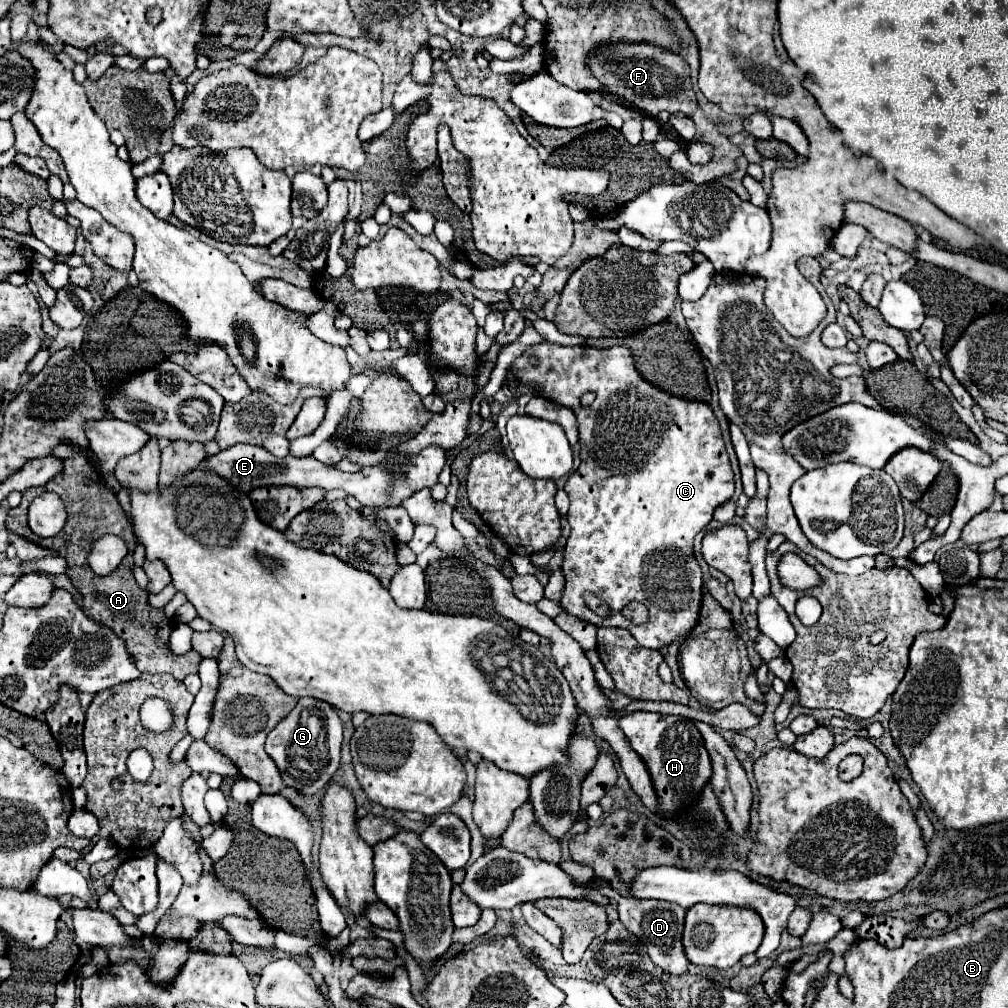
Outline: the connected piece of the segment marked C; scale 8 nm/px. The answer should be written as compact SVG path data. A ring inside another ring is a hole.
M543 341L527 347L523 355L511 363L507 379L527 383L533 387L535 395L547 397L563 407L571 407L579 425L581 465L563 487L571 499L567 513L571 535L567 539L561 565L567 579L561 607L595 627L627 629L639 645L647 649L659 649L661 645L671 645L679 637L689 635L699 619L703 585L703 573L693 555L693 539L711 523L713 511L735 493L729 455L711 405L663 393L649 381L643 381L635 369L633 353L625 345L595 349L587 345L563 347ZM533 355L539 357L539 367L529 363L529 357ZM587 391L595 391L597 399L589 407L583 407L579 397ZM583 591L597 593L601 601L609 603L613 615L595 615L585 605ZM631 601L639 601L647 607L647 623L635 625L621 615L621 609Z

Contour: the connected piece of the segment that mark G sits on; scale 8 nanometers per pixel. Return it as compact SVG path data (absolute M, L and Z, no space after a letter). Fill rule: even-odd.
M303 697L287 715L287 719L283 719L267 735L265 751L275 761L287 787L297 789L303 797L313 797L321 787L325 787L333 779L341 759L341 743L343 727L335 709L319 699Z

